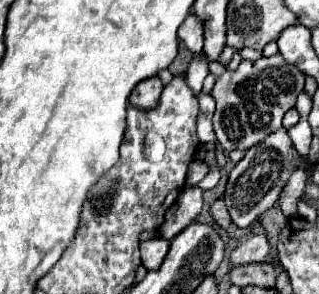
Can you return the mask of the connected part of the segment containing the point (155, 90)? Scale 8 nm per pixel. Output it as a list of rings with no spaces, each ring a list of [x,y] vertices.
[[[149,77],[149,79],[143,79],[141,83],[137,83],[133,93],[129,95],[129,101],[131,101],[131,105],[135,105],[139,109],[155,107],[157,99],[161,97],[161,91],[163,91],[163,83],[159,81],[159,77]]]

